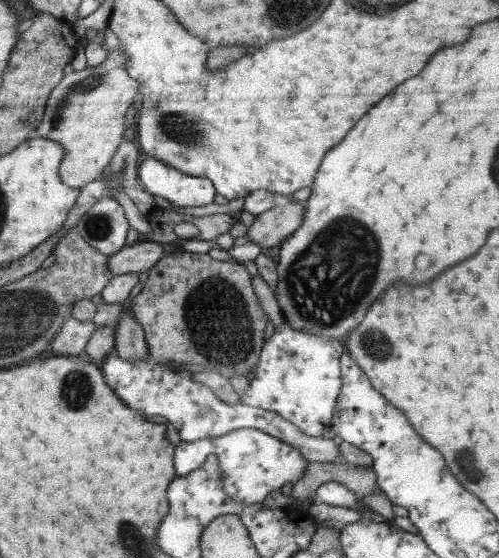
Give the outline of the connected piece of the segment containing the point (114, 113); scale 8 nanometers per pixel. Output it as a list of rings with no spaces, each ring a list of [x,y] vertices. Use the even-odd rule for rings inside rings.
[[[121,48],[109,51],[107,58],[97,67],[65,74],[49,96],[44,116],[33,136],[60,143],[65,151],[59,177],[72,188],[82,188],[102,175],[126,130],[125,118],[134,104],[139,83],[125,71],[125,53]]]

